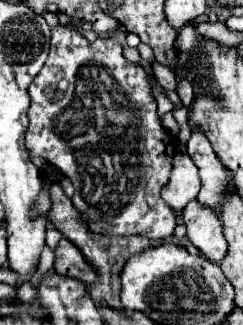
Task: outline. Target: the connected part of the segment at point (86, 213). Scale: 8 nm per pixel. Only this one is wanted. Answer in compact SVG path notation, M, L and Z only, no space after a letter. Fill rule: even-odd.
M55 27L51 35L51 47L49 47L49 57L45 61L45 67L39 71L35 81L29 85L29 97L31 97L31 107L29 107L29 131L25 135L25 147L31 155L39 155L51 165L55 165L71 183L75 183L75 195L73 195L73 205L81 213L83 221L89 225L93 233L107 233L107 235L141 235L147 239L165 239L173 235L175 229L175 213L173 209L161 199L161 187L169 181L169 173L173 167L173 157L177 155L177 145L175 137L167 135L165 129L161 127L159 115L157 115L157 103L151 93L151 85L147 81L147 73L141 65L129 63L123 53L121 45L111 41L111 39L97 39L93 45L79 33L67 29L67 27ZM103 115L109 121L109 127L103 127Z

